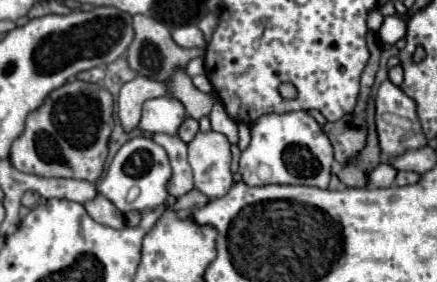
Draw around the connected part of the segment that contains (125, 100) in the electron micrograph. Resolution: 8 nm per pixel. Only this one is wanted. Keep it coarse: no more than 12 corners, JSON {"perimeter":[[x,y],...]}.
{"perimeter":[[137,75],[119,93],[125,131],[139,125],[141,105],[165,97],[167,83]]}

